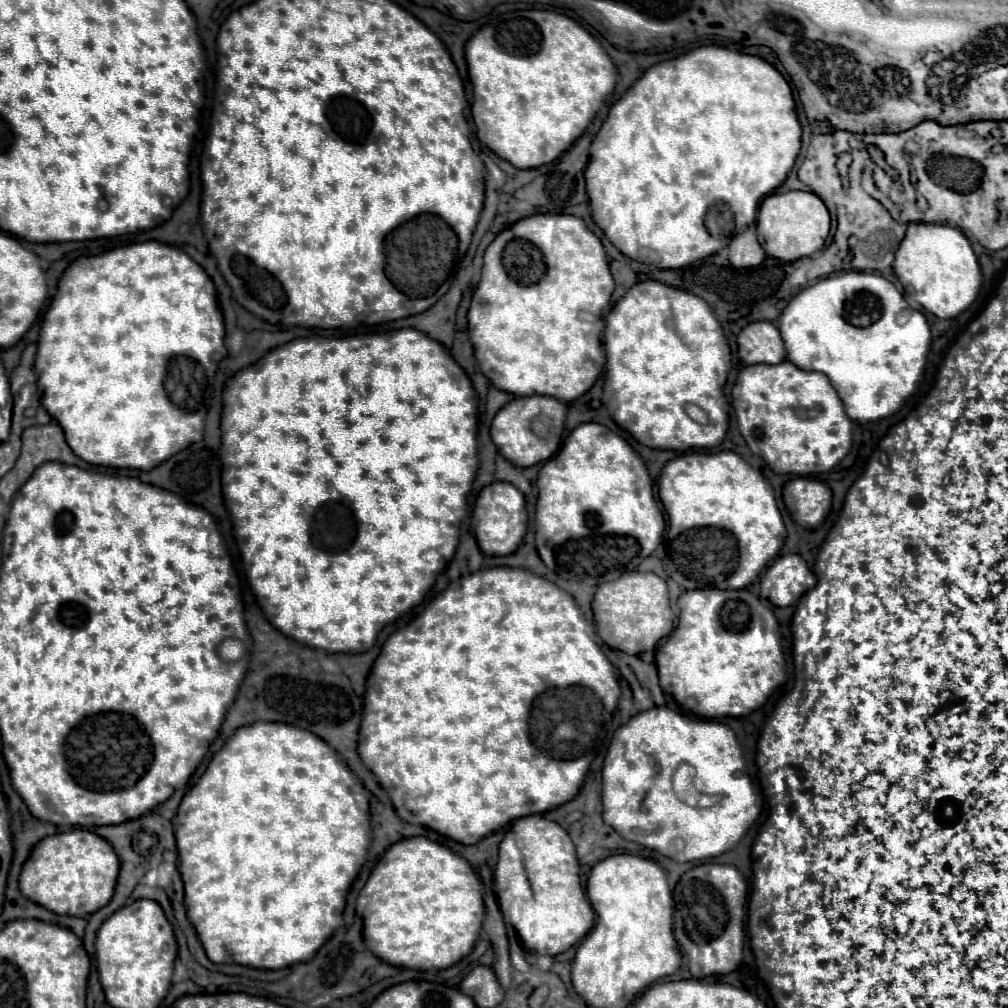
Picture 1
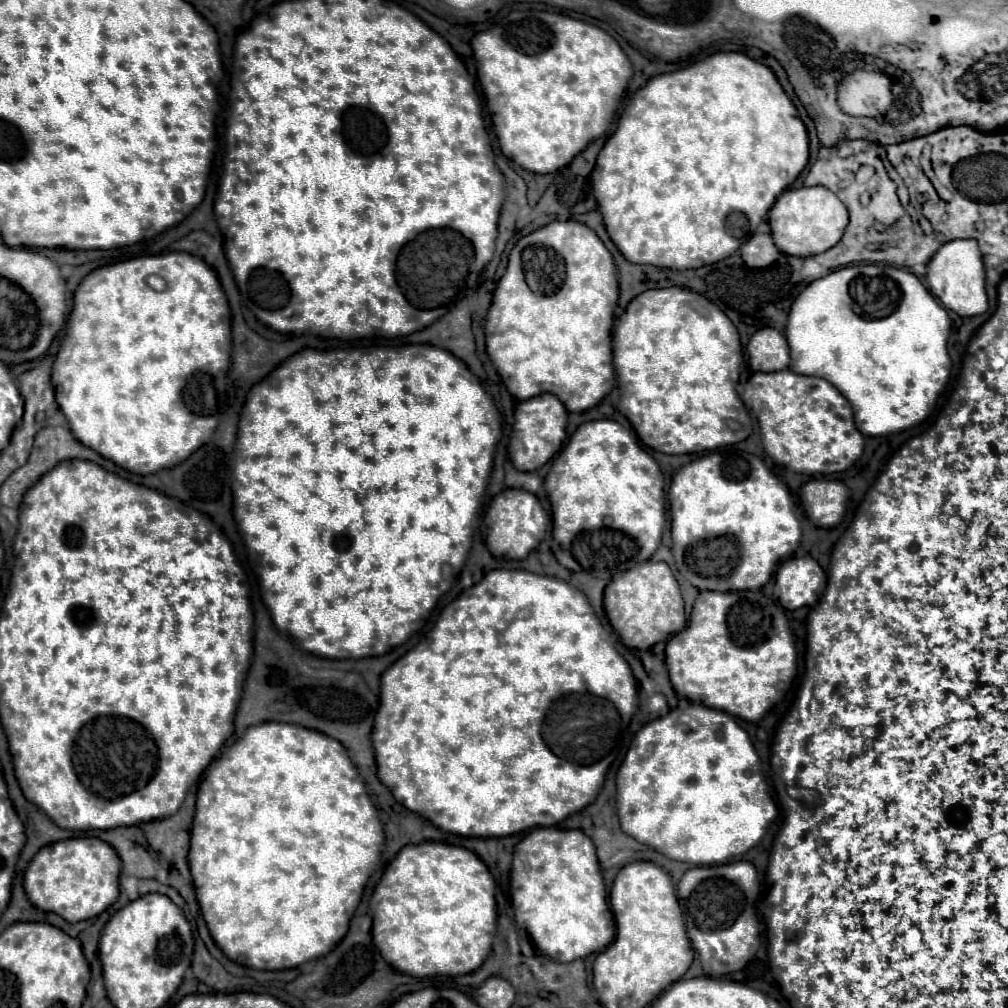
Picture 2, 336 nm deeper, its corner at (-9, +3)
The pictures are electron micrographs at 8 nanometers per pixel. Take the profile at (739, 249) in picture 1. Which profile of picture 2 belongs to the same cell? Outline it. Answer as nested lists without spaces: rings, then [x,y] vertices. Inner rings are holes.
[[[755,233],[749,241],[745,241],[741,245],[741,257],[747,267],[763,269],[763,267],[769,267],[771,263],[777,261],[779,251],[777,251],[771,235]]]

